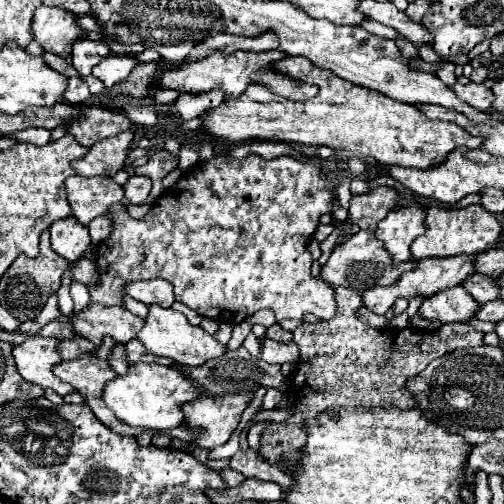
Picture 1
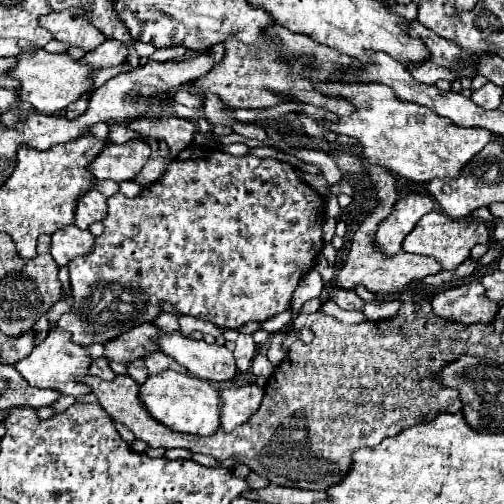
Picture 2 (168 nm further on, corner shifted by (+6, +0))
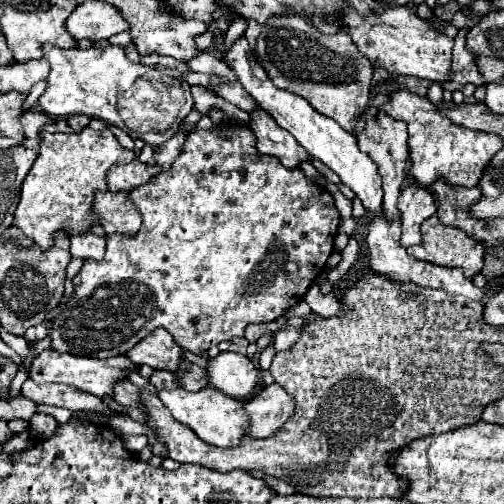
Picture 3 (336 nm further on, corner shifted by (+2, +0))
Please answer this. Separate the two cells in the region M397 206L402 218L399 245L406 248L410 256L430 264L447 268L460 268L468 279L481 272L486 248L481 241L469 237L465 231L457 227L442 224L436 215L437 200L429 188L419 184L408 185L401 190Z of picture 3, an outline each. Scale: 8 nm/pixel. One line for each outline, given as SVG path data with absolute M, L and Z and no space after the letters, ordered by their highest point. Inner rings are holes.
M419 184L401 190L397 206L402 218L399 245L411 247L421 243L421 225L437 211L437 200L429 188Z
M435 214L421 225L421 243L407 247L406 252L416 259L421 259L421 261L429 261L430 264L442 265L447 268L460 268L465 277L472 280L476 274L481 272L486 248L481 241L469 237L462 229L442 224Z

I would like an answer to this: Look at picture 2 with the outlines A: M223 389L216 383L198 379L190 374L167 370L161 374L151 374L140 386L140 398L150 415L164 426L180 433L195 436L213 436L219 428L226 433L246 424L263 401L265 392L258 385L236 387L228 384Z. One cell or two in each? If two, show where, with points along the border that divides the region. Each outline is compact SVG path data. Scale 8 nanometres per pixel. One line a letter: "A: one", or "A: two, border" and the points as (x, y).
A: two, border (220, 388), (218, 391), (222, 399), (220, 409), (221, 427)

